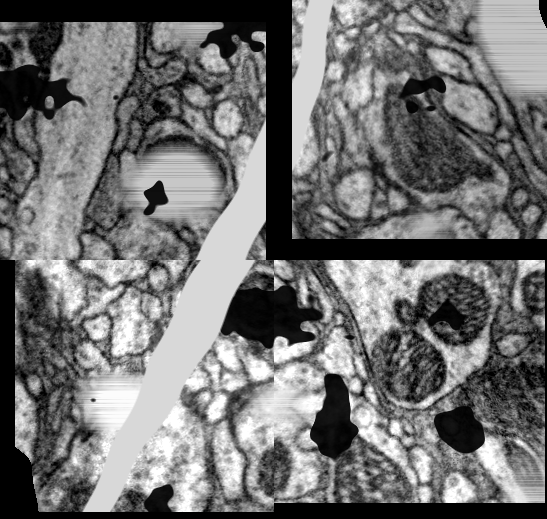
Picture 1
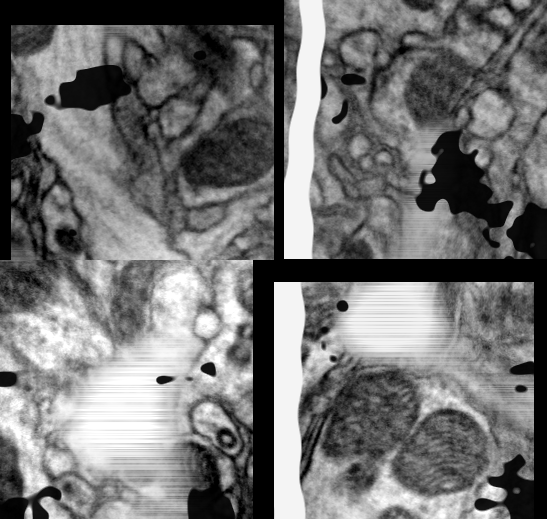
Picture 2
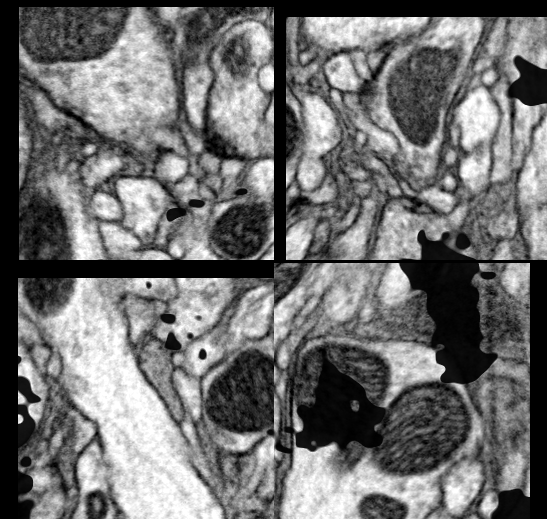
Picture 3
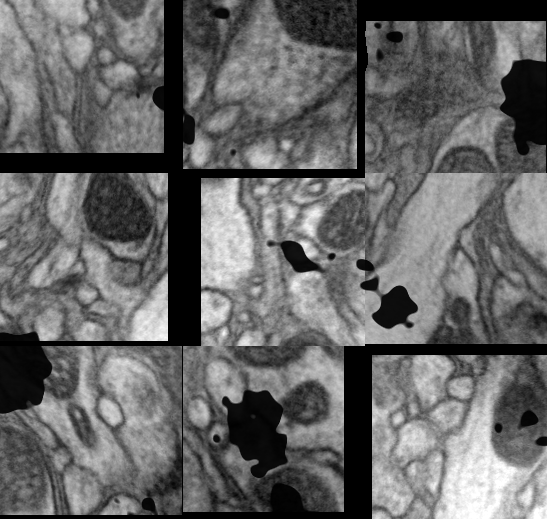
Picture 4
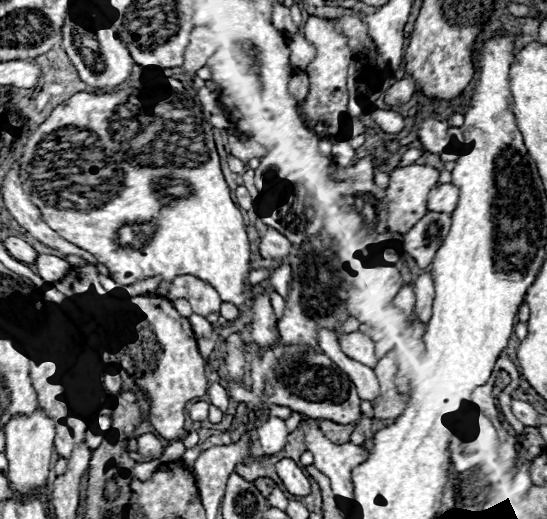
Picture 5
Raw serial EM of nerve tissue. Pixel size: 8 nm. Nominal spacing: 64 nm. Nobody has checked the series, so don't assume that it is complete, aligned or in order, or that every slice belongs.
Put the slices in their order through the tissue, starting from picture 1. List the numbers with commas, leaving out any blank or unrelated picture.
1, 3, 4, 2, 5

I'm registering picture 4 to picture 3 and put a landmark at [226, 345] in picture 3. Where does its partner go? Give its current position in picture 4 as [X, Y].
[339, 328]

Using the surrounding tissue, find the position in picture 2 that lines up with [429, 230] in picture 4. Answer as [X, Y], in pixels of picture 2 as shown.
[93, 170]

